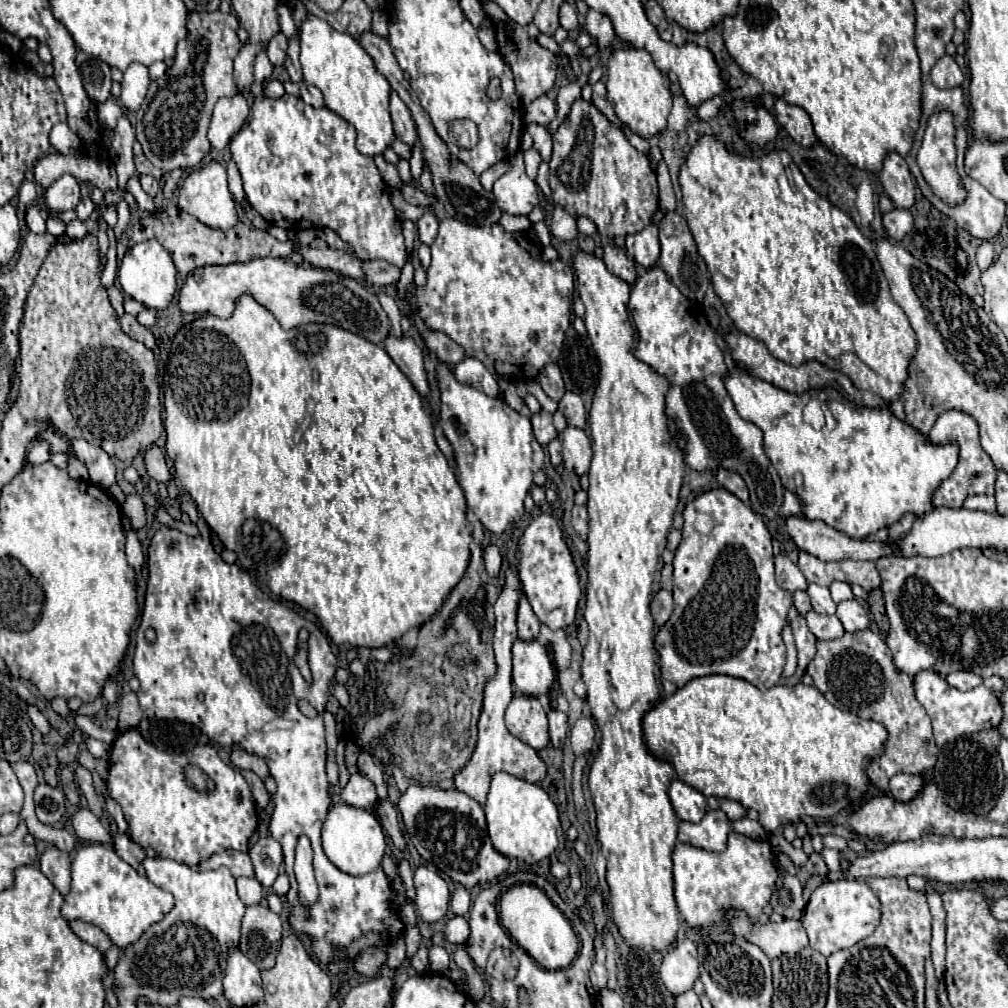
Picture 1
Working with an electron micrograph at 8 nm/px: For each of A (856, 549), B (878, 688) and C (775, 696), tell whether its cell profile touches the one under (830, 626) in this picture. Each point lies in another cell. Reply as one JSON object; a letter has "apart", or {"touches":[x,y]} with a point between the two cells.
{"A":"apart","B":{"touches":[832,639]},"C":"apart"}

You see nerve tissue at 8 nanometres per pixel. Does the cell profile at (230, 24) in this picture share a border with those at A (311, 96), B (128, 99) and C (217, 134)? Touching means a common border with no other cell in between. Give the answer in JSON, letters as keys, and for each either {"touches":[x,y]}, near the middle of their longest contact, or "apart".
{"A":"apart","B":{"touches":[145,96]},"C":{"touches":[212,114]}}

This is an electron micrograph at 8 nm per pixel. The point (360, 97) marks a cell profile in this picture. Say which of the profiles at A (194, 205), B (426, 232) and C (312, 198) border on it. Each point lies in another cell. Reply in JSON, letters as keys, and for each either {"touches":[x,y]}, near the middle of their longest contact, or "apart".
{"A":"apart","B":"apart","C":{"touches":[355,131]}}

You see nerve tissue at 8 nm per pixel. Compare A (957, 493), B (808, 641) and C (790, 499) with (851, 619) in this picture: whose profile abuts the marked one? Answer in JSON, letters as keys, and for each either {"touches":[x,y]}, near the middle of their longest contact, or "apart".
{"A":"apart","B":"apart","C":"apart"}

